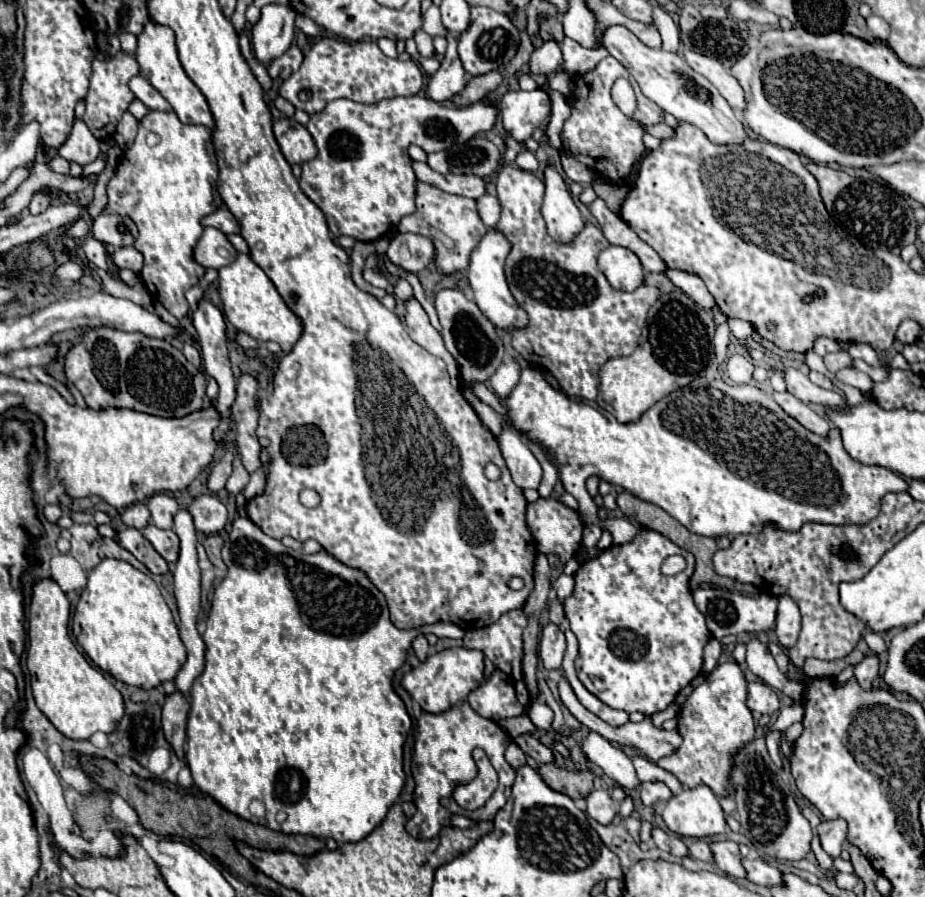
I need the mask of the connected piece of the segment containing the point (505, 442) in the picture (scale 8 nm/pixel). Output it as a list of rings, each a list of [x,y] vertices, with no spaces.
[[[502,433],[498,437],[500,451],[506,459],[506,467],[512,473],[512,481],[520,489],[538,489],[542,479],[542,467],[528,443],[518,433]]]

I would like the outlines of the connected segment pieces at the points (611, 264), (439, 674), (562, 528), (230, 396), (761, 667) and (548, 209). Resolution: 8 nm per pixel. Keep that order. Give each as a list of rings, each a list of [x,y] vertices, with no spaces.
[[[610,245],[598,255],[598,267],[610,281],[614,289],[622,291],[634,291],[644,283],[644,273],[642,273],[642,263],[638,257],[618,245]]]
[[[452,647],[436,655],[430,655],[424,663],[420,663],[420,667],[406,673],[402,679],[402,687],[412,695],[414,701],[420,703],[424,711],[442,713],[452,705],[466,701],[466,697],[474,689],[478,689],[482,681],[484,681],[484,653],[466,647]]]
[[[538,499],[534,503],[528,505],[528,511],[526,511],[526,523],[528,523],[528,529],[536,541],[536,547],[540,553],[548,555],[548,553],[554,553],[558,557],[560,563],[566,563],[568,559],[572,559],[574,551],[580,547],[580,541],[582,541],[582,531],[584,531],[584,523],[578,515],[578,511],[574,509],[568,509],[566,505],[562,505],[558,499]]]
[[[200,299],[198,301],[198,309],[192,313],[192,321],[194,321],[194,327],[196,327],[196,333],[198,333],[198,345],[200,345],[200,353],[202,353],[202,361],[204,361],[204,371],[208,375],[212,375],[218,385],[220,385],[220,393],[218,393],[218,401],[216,401],[216,407],[222,415],[222,423],[220,427],[216,429],[214,437],[216,439],[222,439],[222,435],[228,431],[228,423],[230,423],[230,407],[236,399],[236,381],[234,381],[234,375],[230,371],[230,361],[228,361],[228,349],[226,349],[226,321],[224,321],[224,315],[222,311],[212,305],[210,299]]]
[[[750,639],[748,641],[748,653],[746,653],[746,663],[748,669],[766,685],[770,685],[772,689],[782,691],[784,695],[790,695],[794,701],[802,699],[802,691],[804,685],[802,683],[794,683],[790,681],[776,665],[774,657],[770,655],[768,647],[764,643],[760,643],[758,639]]]
[[[546,165],[544,183],[546,183],[546,193],[542,203],[542,215],[548,233],[556,241],[568,243],[584,227],[584,221],[564,183],[564,177],[552,165]]]

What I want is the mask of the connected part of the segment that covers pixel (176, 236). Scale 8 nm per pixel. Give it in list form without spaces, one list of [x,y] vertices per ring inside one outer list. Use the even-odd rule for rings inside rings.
[[[150,111],[144,119],[140,119],[138,135],[134,145],[124,155],[126,163],[120,163],[114,177],[108,183],[108,207],[118,213],[130,217],[138,225],[138,237],[134,247],[144,255],[144,269],[140,271],[140,277],[152,297],[160,301],[172,315],[178,319],[188,313],[188,303],[184,299],[184,291],[198,285],[198,277],[204,273],[204,269],[192,259],[192,249],[202,235],[200,219],[214,211],[213,203],[216,203],[217,191],[210,183],[218,180],[218,165],[214,147],[212,147],[212,133],[204,125],[186,125],[182,123],[174,111]],[[148,135],[156,135],[154,143],[146,145]]]

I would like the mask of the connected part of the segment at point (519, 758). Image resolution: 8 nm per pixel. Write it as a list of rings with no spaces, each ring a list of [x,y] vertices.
[[[512,741],[512,743],[508,745],[508,749],[506,749],[506,761],[508,761],[514,769],[526,765],[526,755],[522,753],[522,749],[520,749],[514,741]]]

